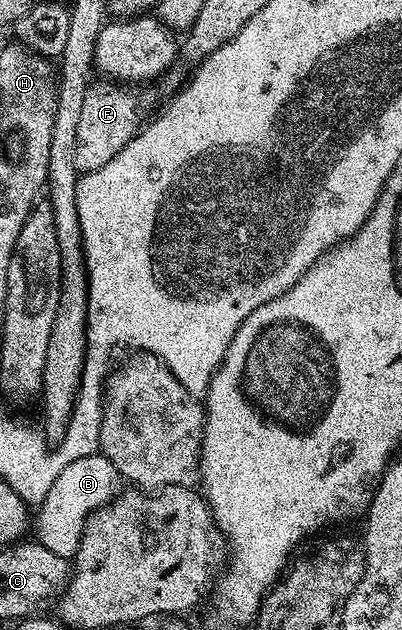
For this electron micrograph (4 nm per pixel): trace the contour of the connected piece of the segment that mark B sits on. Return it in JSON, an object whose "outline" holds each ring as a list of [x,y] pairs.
{"outline":[[[101,452],[93,453],[87,457],[75,457],[64,471],[56,475],[56,483],[48,491],[48,495],[42,498],[42,504],[37,506],[36,513],[38,518],[33,518],[32,529],[35,529],[36,540],[44,547],[56,551],[56,555],[70,559],[73,558],[74,552],[78,549],[78,544],[82,538],[82,532],[86,530],[86,520],[94,514],[97,509],[104,507],[112,498],[116,496],[120,489],[120,478],[116,467],[103,457]]]}

